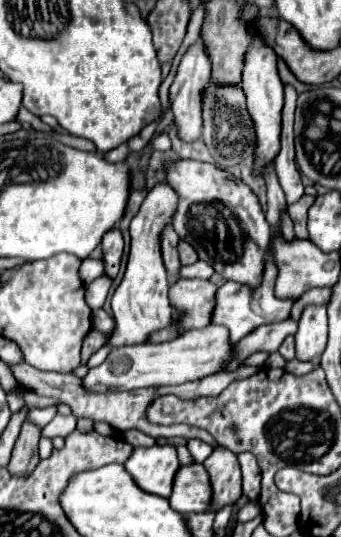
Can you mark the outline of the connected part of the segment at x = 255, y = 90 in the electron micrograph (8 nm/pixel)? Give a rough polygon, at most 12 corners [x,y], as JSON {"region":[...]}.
{"region":[[250,37],[242,89],[256,123],[256,171],[280,149],[278,55]]}

